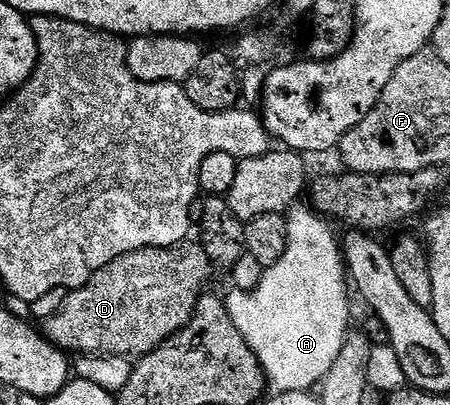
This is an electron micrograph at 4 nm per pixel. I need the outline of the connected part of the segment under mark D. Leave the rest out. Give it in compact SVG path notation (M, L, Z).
M184 240L177 246L165 248L134 250L125 256L117 256L117 260L105 264L105 268L95 273L84 286L68 293L58 313L42 323L42 333L64 352L83 350L79 352L84 355L128 360L144 358L191 323L197 304L208 289L207 281L213 275L211 261L203 245L198 241L191 241Z

